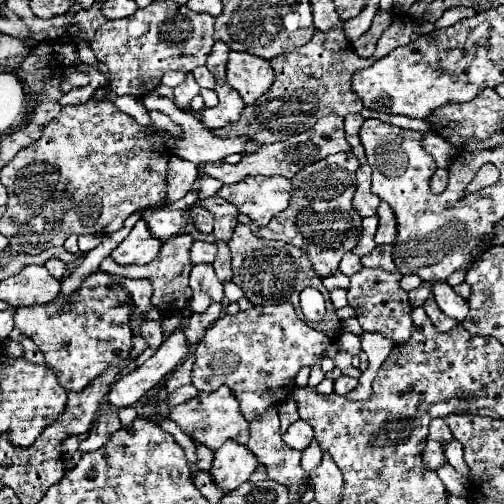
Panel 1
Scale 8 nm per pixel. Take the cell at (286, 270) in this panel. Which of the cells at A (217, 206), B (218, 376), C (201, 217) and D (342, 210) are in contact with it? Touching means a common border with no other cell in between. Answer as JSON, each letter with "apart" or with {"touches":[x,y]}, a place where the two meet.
{"A":{"touches":[232,232]},"B":{"touches":[291,304]},"C":"apart","D":{"touches":[296,247]}}

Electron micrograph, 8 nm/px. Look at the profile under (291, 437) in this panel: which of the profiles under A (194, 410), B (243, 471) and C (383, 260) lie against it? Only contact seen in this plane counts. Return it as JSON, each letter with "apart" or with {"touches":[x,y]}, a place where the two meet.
{"A":"apart","B":"apart","C":"apart"}

